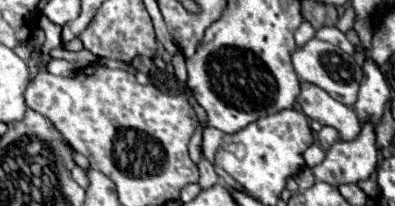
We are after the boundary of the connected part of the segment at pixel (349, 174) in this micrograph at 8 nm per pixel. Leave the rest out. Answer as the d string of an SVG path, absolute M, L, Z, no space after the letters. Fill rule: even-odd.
M364 122L362 132L352 142L338 140L328 152L322 164L314 168L314 176L320 182L340 186L366 180L378 164L378 148L374 124Z

